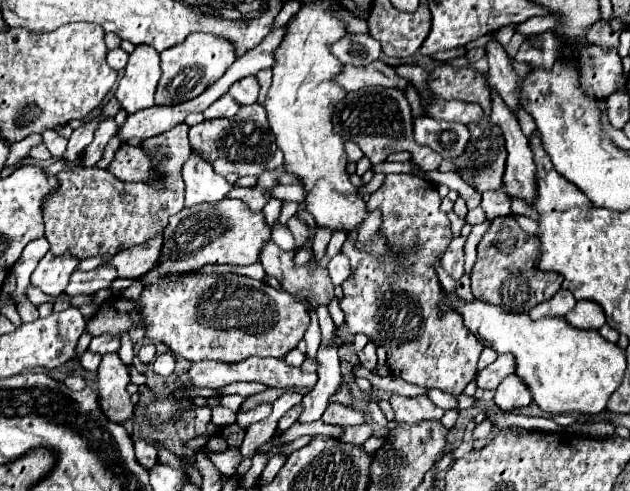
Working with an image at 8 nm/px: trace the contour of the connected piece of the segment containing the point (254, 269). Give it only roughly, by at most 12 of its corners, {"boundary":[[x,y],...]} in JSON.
{"boundary":[[260,262],[250,266],[204,266],[202,274],[234,272],[264,280]]}

